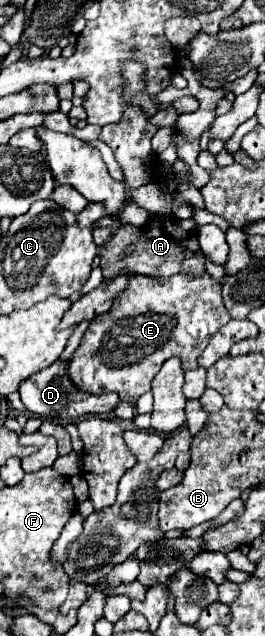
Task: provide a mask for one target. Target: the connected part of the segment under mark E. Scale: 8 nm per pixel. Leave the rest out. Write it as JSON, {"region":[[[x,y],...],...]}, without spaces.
{"region":[[[208,272],[170,278],[136,274],[126,292],[114,300],[110,312],[92,320],[82,344],[72,354],[70,378],[88,392],[116,392],[122,400],[136,402],[150,390],[152,378],[170,356],[180,356],[184,370],[198,368],[198,358],[212,334],[228,320],[230,314],[222,304],[220,284]]]}

